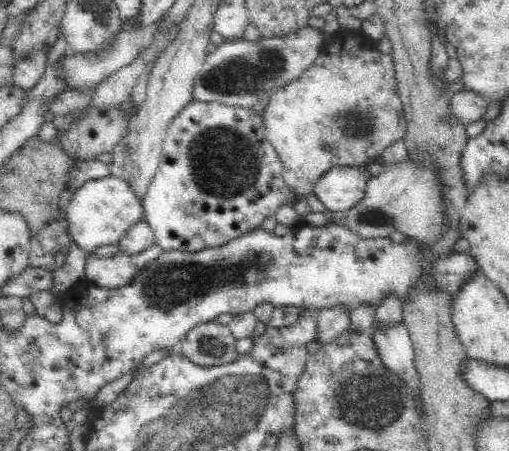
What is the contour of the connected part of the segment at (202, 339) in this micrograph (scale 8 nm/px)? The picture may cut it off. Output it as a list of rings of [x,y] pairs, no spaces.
[[[217,320],[199,323],[184,335],[178,345],[182,354],[201,366],[214,367],[239,358],[236,339],[229,327]]]

